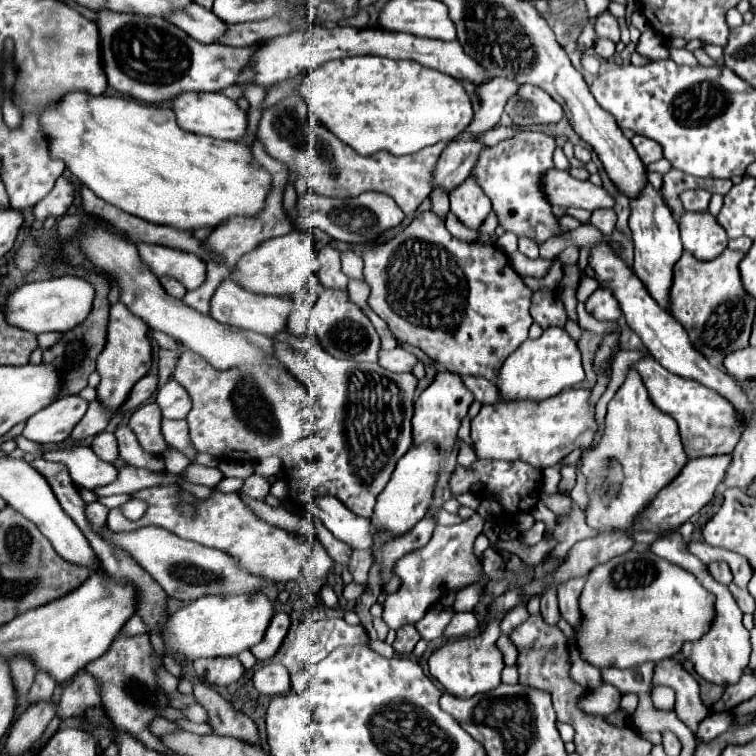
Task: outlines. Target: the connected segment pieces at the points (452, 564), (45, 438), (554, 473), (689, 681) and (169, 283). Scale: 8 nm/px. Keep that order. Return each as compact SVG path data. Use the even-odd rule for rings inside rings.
M474 513L470 519L458 525L450 525L450 527L436 525L428 545L404 555L396 563L394 575L402 579L402 587L394 595L388 595L382 613L382 619L388 623L390 629L400 629L406 623L420 621L428 611L428 607L440 601L440 597L446 591L460 591L480 579L482 567L472 553L472 545L478 533L482 533L482 527L484 527L484 517L480 517L478 513Z
M80 395L56 399L26 421L24 437L38 443L62 443L70 437L76 423L84 417L88 401Z
M558 463L556 467L546 467L542 471L542 493L544 495L556 495L558 493L558 485L560 485L560 469L562 469L562 463Z
M664 659L656 663L654 671L654 685L668 685L676 691L676 703L674 711L678 719L696 735L700 721L708 715L708 707L702 703L698 695L698 683L696 679L686 673L678 659Z
M162 277L162 279L160 279L160 283L162 283L162 287L164 287L172 297L176 297L176 299L182 299L182 297L184 297L184 293L186 293L186 287L184 287L180 281L176 281L176 279Z

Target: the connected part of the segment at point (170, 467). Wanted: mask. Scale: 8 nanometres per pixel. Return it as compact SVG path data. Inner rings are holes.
M168 447L168 451L164 453L164 463L166 463L166 471L180 475L180 473L182 473L182 469L184 469L190 461L188 461L182 453L178 453L176 449Z

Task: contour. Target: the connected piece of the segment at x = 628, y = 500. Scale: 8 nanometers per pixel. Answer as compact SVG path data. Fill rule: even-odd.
M630 369L624 383L608 403L606 429L600 443L592 451L582 453L582 473L588 477L588 495L592 501L586 513L586 523L598 531L630 527L634 515L638 515L650 501L650 497L654 497L682 471L686 461L688 457L682 449L676 421L664 415L660 409L656 409L642 377L636 369ZM606 459L616 459L622 465L624 473L618 497L608 507L602 503L600 487L600 477L604 477Z

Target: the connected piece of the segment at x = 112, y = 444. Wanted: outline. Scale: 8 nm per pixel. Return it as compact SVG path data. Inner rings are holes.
M102 431L100 435L94 437L92 441L92 451L106 463L114 463L118 459L118 445L116 445L116 437L114 433Z

